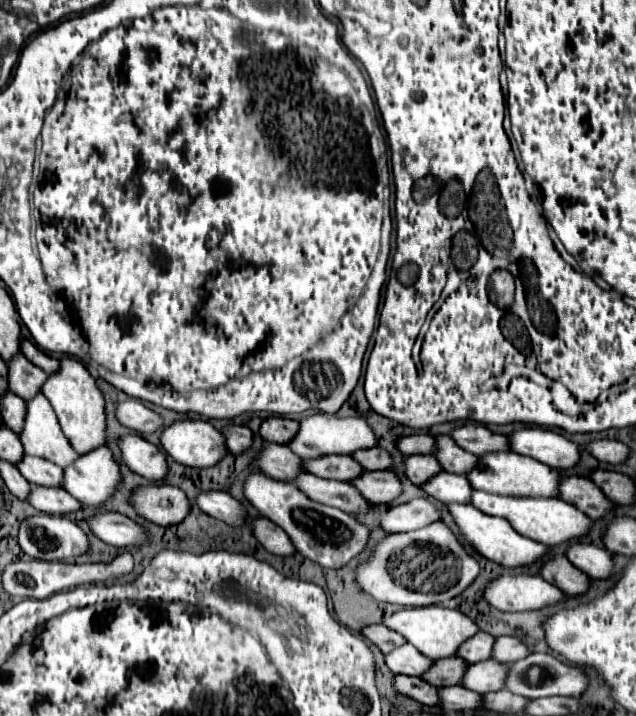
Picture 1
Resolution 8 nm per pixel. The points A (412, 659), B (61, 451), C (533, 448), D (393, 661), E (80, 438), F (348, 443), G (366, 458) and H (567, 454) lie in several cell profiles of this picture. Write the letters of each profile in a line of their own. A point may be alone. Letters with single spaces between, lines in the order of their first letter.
A D
B
C H
E
F
G

